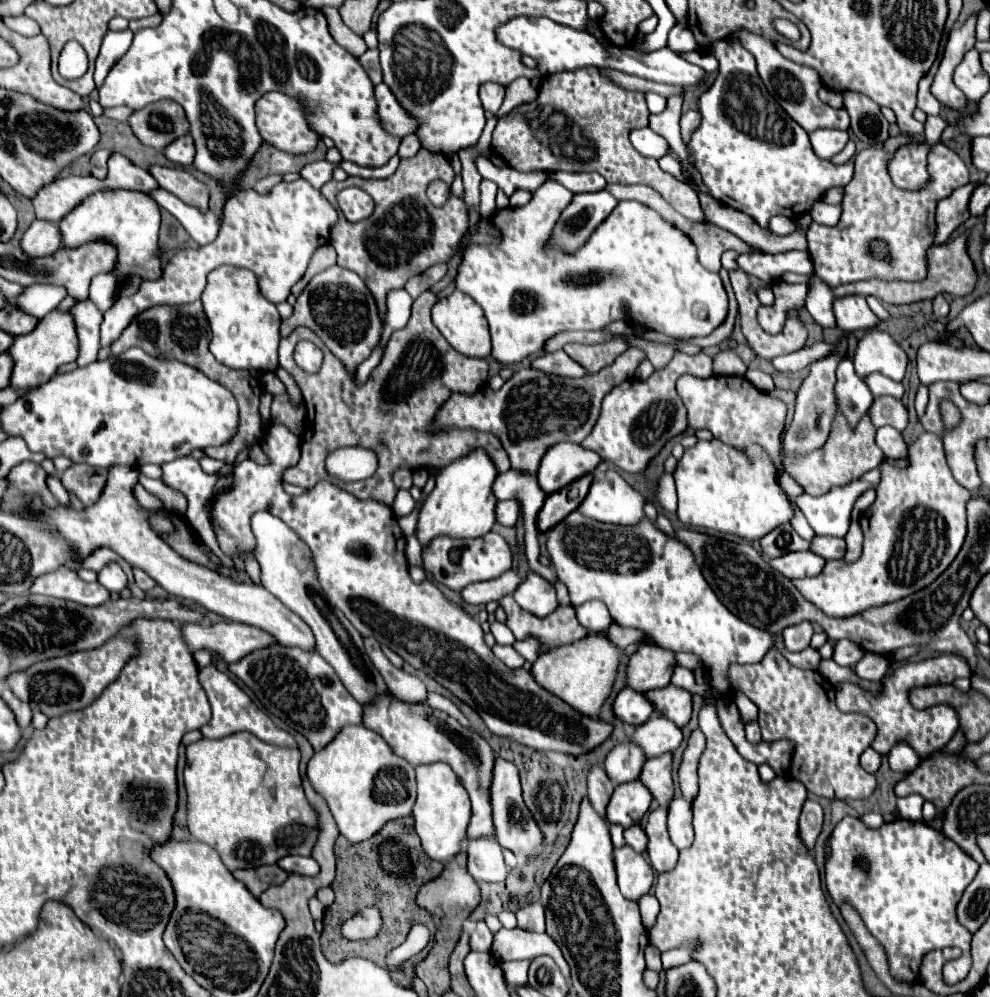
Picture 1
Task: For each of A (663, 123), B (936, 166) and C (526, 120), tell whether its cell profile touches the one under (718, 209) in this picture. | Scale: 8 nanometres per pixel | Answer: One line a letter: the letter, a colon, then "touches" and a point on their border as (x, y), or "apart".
A: touches (701, 188)
B: touches (807, 242)
C: touches (699, 203)

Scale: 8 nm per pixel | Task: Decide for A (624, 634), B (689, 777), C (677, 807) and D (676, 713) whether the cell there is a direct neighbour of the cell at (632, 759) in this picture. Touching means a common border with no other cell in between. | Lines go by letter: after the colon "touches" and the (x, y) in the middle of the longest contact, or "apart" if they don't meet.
A: apart
B: apart
C: apart
D: apart

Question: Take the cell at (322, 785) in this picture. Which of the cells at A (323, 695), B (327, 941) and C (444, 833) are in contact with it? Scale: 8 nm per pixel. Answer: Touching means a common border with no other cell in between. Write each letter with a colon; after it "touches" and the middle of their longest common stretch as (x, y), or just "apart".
A: touches (337, 734)
B: touches (372, 835)
C: touches (416, 790)

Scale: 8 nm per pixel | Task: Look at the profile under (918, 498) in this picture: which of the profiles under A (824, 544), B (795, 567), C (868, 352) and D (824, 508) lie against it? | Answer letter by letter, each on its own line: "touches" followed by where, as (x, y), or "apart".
A: touches (833, 559)
B: touches (812, 575)
C: apart
D: touches (881, 476)

